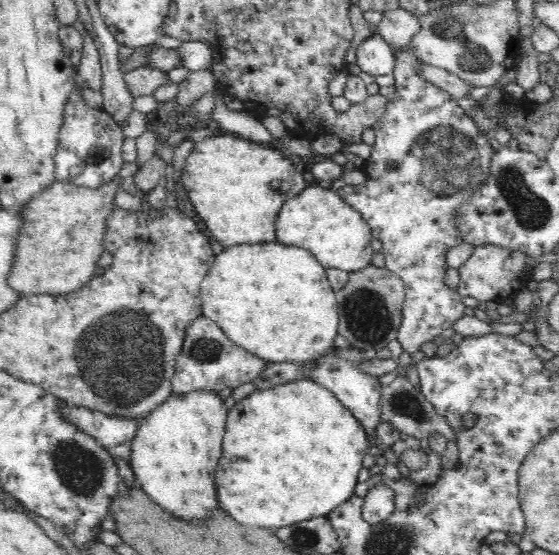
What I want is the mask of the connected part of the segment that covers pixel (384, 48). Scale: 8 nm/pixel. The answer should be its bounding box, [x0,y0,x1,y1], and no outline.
[356,32,395,77]

